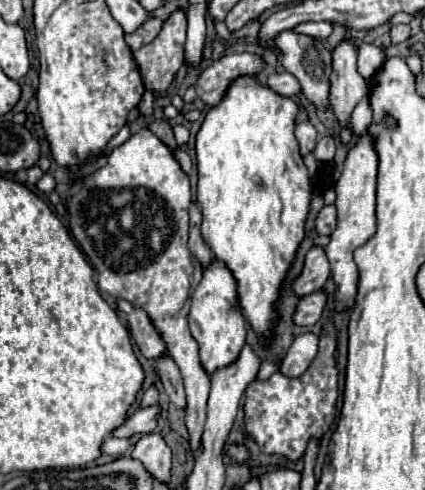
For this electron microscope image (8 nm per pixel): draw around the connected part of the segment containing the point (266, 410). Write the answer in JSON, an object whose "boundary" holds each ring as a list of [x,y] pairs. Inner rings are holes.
{"boundary":[[[326,325],[326,335],[320,339],[320,351],[302,377],[288,379],[278,371],[266,381],[252,381],[248,385],[246,405],[244,405],[244,413],[246,413],[244,423],[246,423],[246,431],[252,435],[252,439],[258,443],[258,447],[264,453],[280,453],[280,455],[286,455],[290,461],[296,461],[304,455],[304,449],[310,437],[322,437],[328,431],[336,415],[336,399],[338,399],[338,371],[332,357],[334,349],[336,349],[334,329],[332,325]]]}

